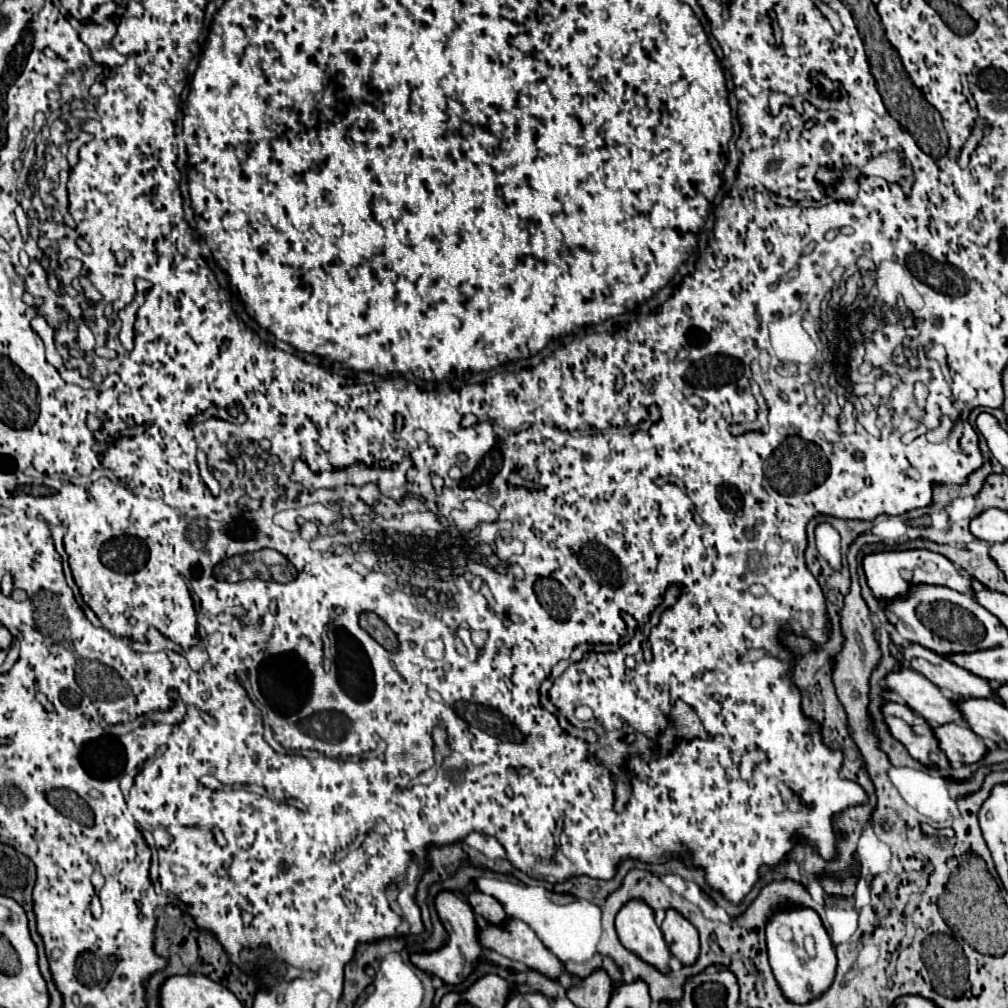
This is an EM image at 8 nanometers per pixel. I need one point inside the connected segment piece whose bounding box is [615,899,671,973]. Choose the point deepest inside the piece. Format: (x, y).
(636, 927)

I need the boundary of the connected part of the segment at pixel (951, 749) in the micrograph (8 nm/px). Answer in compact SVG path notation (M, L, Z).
M941 725L935 727L935 735L939 737L939 747L951 763L971 765L979 763L987 755L985 743L981 743L967 725Z

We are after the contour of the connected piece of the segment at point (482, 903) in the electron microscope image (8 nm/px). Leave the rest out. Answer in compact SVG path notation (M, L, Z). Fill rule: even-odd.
M471 891L467 899L469 899L475 915L479 915L481 919L485 919L491 925L499 925L499 923L503 925L509 919L503 905L499 905L499 901L491 895L483 895L481 891Z

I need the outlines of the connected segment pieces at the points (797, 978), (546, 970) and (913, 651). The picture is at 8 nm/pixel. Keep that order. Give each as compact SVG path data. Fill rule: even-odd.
M791 909L791 911L775 911L775 917L767 923L767 951L769 951L769 963L773 969L773 975L779 983L779 989L783 991L783 997L791 1003L811 1003L813 999L819 999L833 983L837 957L833 943L819 919L819 915L813 909ZM811 935L815 939L817 957L811 959L803 947L805 937Z
M509 919L507 929L491 929L491 925L487 925L483 929L483 945L511 961L543 973L553 981L559 981L559 977L567 973L563 963L539 941L539 937L535 937L535 933L531 933L531 927L523 921Z
M913 645L911 649L899 647L899 651L915 671L923 673L929 681L939 685L939 689L949 691L959 699L997 699L997 687L991 681L973 675L947 657L931 653L931 649Z

